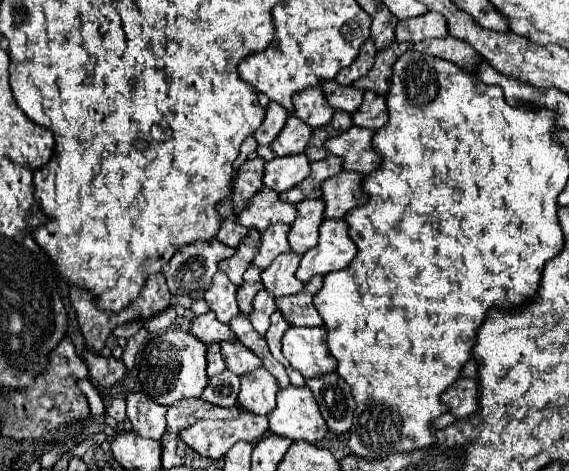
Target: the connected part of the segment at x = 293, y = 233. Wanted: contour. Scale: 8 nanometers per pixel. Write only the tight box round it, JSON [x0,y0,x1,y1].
[288,200,324,256]

